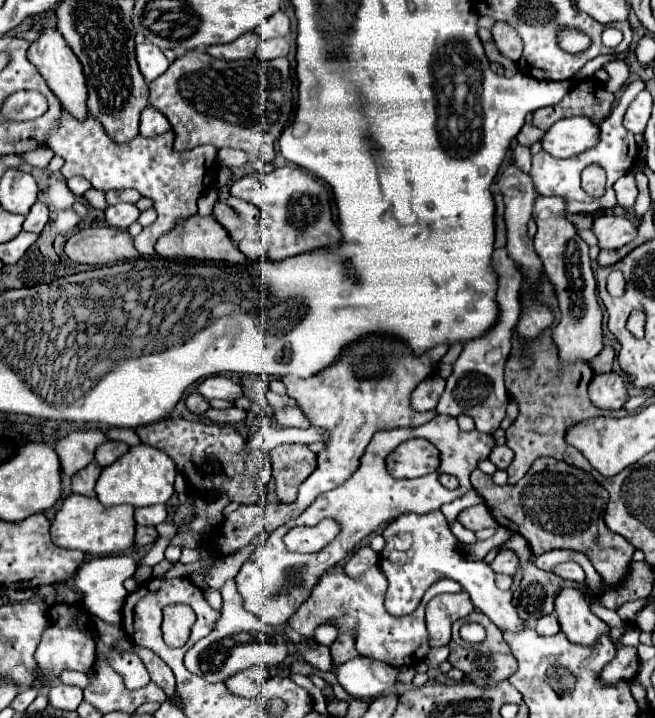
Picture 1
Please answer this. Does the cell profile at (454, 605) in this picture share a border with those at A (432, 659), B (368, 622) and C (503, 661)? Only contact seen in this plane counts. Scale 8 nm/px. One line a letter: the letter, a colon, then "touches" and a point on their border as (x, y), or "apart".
A: touches (438, 646)
B: touches (442, 593)
C: touches (455, 622)

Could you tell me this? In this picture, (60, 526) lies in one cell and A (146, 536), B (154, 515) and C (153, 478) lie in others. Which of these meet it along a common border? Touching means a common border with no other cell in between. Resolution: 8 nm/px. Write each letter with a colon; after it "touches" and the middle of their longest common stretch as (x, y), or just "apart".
A: touches (134, 535)
B: touches (134, 517)
C: touches (113, 506)

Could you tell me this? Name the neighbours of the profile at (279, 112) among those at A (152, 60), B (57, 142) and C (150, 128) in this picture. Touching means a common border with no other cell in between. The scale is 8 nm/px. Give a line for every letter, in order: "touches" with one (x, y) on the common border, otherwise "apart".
A: touches (160, 74)
B: touches (188, 149)
C: touches (162, 114)

